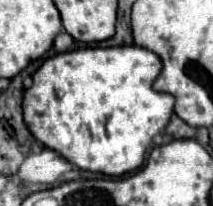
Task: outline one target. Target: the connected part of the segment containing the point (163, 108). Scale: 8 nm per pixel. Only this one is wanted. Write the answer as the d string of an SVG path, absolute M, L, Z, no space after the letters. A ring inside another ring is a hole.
M141 46L79 48L51 56L37 68L31 88L25 90L23 120L35 140L61 154L79 170L101 172L105 176L127 174L143 164L143 156L151 146L151 138L167 126L173 114L175 98L171 94L153 90L153 82L159 72L159 56Z

